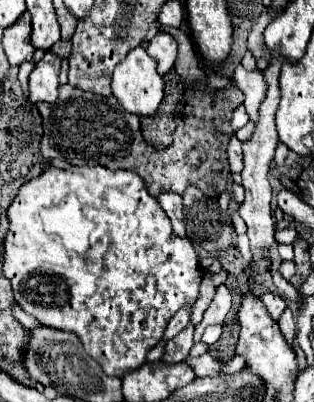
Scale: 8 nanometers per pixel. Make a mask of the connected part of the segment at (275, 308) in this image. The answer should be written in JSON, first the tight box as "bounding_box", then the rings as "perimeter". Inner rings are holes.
{"bounding_box":[260,292,286,320],"perimeter":[[[266,292],[266,294],[260,296],[260,300],[264,302],[264,306],[268,308],[268,312],[270,312],[270,316],[272,316],[274,320],[278,320],[278,318],[282,316],[282,312],[286,310],[286,302],[284,302],[284,298],[278,296],[278,294]]]}

